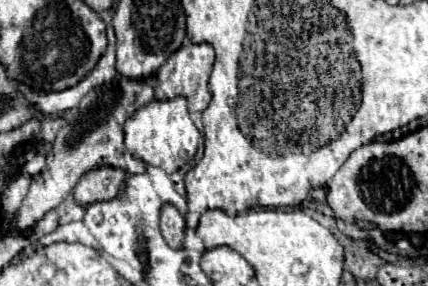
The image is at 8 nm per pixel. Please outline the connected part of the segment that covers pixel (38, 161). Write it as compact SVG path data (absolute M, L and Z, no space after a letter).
M37 153L35 157L26 163L24 167L22 167L22 173L28 173L33 176L38 173L45 167L46 165L46 157L41 153Z

